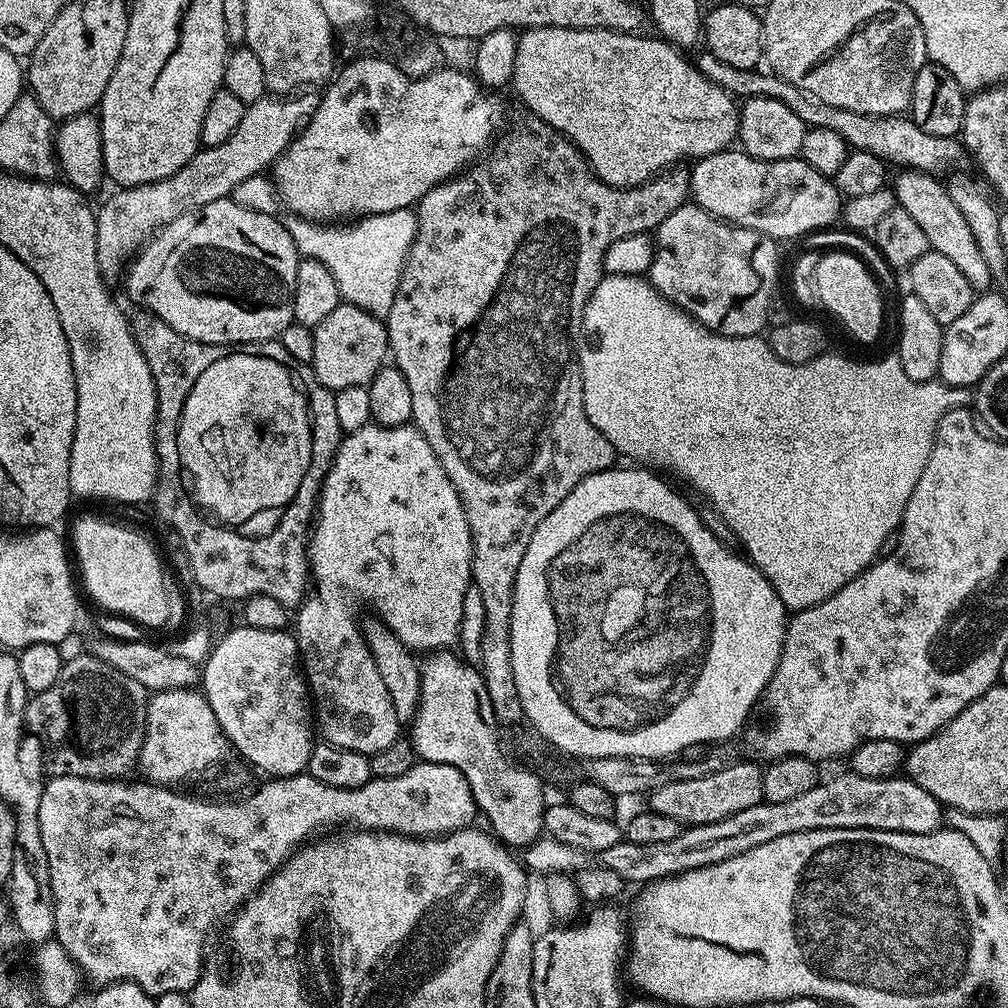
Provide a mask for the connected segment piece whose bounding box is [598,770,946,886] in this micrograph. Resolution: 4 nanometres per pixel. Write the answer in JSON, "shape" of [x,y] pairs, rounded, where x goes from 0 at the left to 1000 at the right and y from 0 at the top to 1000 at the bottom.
{"shape":[[[838,764],[834,770],[825,770],[822,774],[814,773],[800,788],[792,788],[792,792],[784,792],[781,796],[755,796],[752,800],[743,800],[741,804],[732,804],[732,808],[724,808],[724,812],[716,812],[716,815],[688,817],[680,820],[665,835],[625,835],[616,831],[605,843],[597,843],[593,847],[593,855],[601,863],[610,863],[613,871],[624,878],[638,879],[661,869],[672,869],[689,861],[699,861],[712,855],[720,855],[720,851],[728,851],[732,847],[740,847],[740,843],[748,843],[748,839],[756,839],[760,835],[768,835],[768,831],[776,831],[776,827],[792,827],[800,823],[879,823],[880,825],[898,825],[899,827],[919,827],[933,824],[938,813],[938,803],[923,788],[923,784],[915,784],[907,775],[896,769],[883,771],[856,771],[844,764]]]}

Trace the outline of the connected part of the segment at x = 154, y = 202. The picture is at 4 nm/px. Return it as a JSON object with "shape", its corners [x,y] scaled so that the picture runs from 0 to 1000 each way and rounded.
{"shape":[[[306,89],[301,93],[286,93],[281,97],[263,97],[245,104],[240,113],[240,121],[236,121],[236,129],[232,129],[232,133],[228,133],[228,137],[224,141],[220,141],[220,145],[199,146],[198,150],[192,153],[192,157],[188,157],[188,161],[185,161],[185,165],[181,165],[181,169],[169,173],[169,177],[115,188],[115,191],[95,210],[97,264],[104,279],[111,280],[115,273],[118,275],[135,251],[160,226],[173,220],[173,216],[181,216],[181,212],[191,210],[200,204],[208,204],[208,200],[225,198],[236,185],[236,181],[244,181],[244,177],[252,177],[265,172],[276,156],[290,144],[290,140],[294,138],[298,128],[306,122],[306,118],[317,103],[317,95],[312,92],[313,90]]]}

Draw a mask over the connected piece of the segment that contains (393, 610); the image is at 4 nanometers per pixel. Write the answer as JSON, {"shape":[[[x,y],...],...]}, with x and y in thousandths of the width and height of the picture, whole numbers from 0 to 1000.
{"shape":[[[367,419],[359,427],[346,429],[338,436],[333,452],[325,468],[321,472],[321,480],[317,483],[317,495],[313,498],[312,519],[308,524],[306,533],[306,566],[308,568],[308,586],[303,590],[301,599],[292,607],[292,630],[294,642],[298,644],[298,658],[303,675],[306,676],[306,685],[312,703],[312,718],[322,735],[336,742],[370,748],[383,743],[392,736],[399,726],[399,719],[393,714],[391,696],[387,696],[387,688],[379,677],[379,669],[375,669],[375,661],[371,661],[369,646],[361,636],[358,616],[353,616],[353,606],[357,599],[369,599],[374,612],[380,615],[394,631],[406,633],[413,627],[409,618],[413,615],[413,603],[420,599],[429,599],[429,631],[433,635],[441,635],[441,640],[448,641],[456,634],[458,621],[458,597],[462,594],[462,585],[469,582],[468,577],[468,531],[466,518],[462,514],[462,506],[456,497],[454,486],[446,478],[442,466],[438,466],[438,458],[427,446],[427,438],[408,420],[396,421],[390,425],[380,425],[378,421]]]}

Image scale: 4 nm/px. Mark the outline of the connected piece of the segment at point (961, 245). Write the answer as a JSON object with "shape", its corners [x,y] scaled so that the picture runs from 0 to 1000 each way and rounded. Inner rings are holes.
{"shape":[[[899,167],[890,170],[889,201],[903,216],[907,216],[908,222],[915,227],[915,232],[919,232],[921,245],[926,250],[942,256],[946,264],[950,264],[951,270],[958,275],[958,280],[962,280],[965,288],[976,288],[985,281],[982,272],[982,264],[974,257],[974,248],[970,248],[970,240],[966,240],[966,232],[962,232],[962,224],[958,221],[958,216],[954,216],[954,210],[950,204],[942,197],[939,186],[933,183],[928,174],[924,171],[911,171],[908,167]]]}

